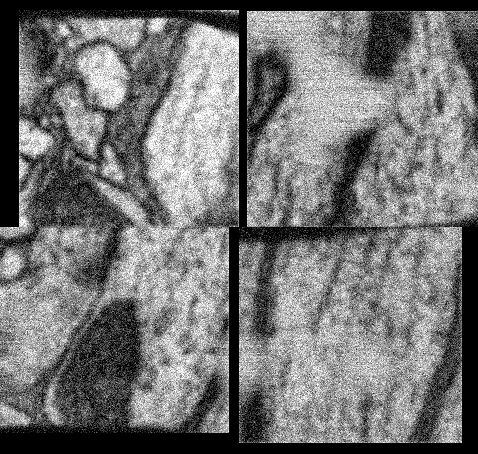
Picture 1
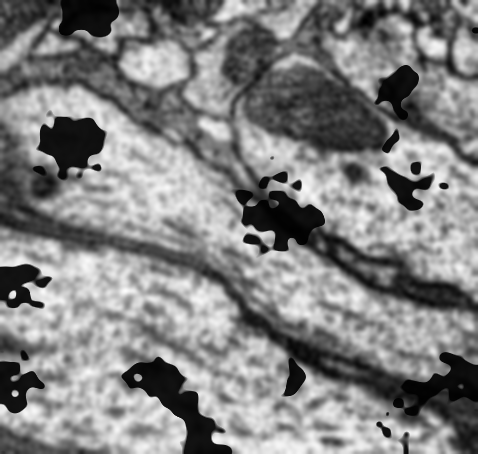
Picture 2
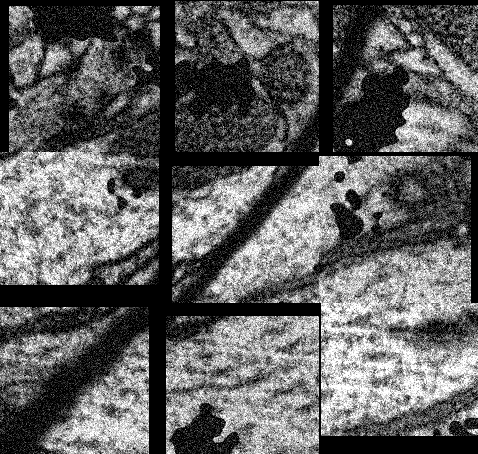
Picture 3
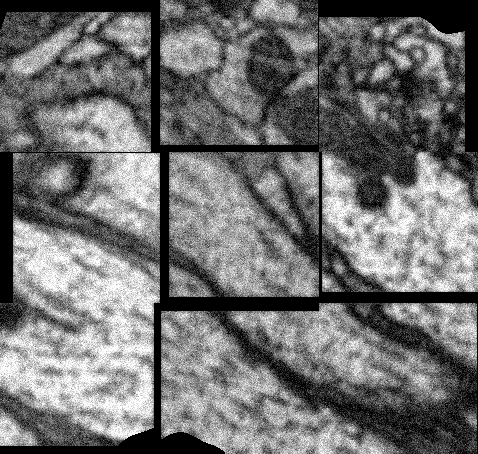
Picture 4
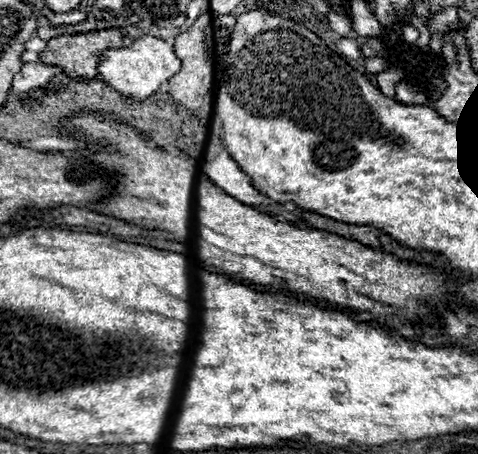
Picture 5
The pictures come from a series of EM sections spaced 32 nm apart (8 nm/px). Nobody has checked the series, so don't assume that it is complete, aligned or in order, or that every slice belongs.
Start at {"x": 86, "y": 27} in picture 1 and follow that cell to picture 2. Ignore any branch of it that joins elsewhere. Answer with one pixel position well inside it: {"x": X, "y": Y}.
{"x": 226, "y": 67}

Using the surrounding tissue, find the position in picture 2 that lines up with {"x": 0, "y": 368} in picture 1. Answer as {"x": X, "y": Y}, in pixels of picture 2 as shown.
{"x": 340, "y": 17}

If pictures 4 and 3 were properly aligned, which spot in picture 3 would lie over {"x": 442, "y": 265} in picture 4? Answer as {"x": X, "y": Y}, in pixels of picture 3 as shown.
{"x": 26, "y": 226}

